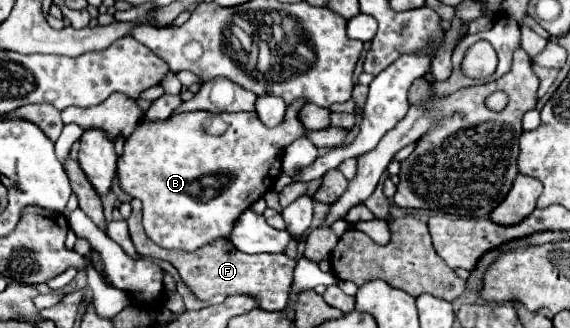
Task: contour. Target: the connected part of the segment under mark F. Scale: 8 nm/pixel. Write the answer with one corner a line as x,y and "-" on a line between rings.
132,200
132,216
126,220
130,238
144,258
162,258
168,260
182,276
182,280
194,290
194,294
202,300
210,300
216,294
250,294
260,300
260,308
264,310
284,310
286,298
292,284
292,274
296,260
288,258
284,253
279,254
244,254
238,252
228,240
214,240
212,244
206,244
200,248
200,252
168,252
166,248
156,248
152,240
148,240
144,228
142,228
142,204
140,200

